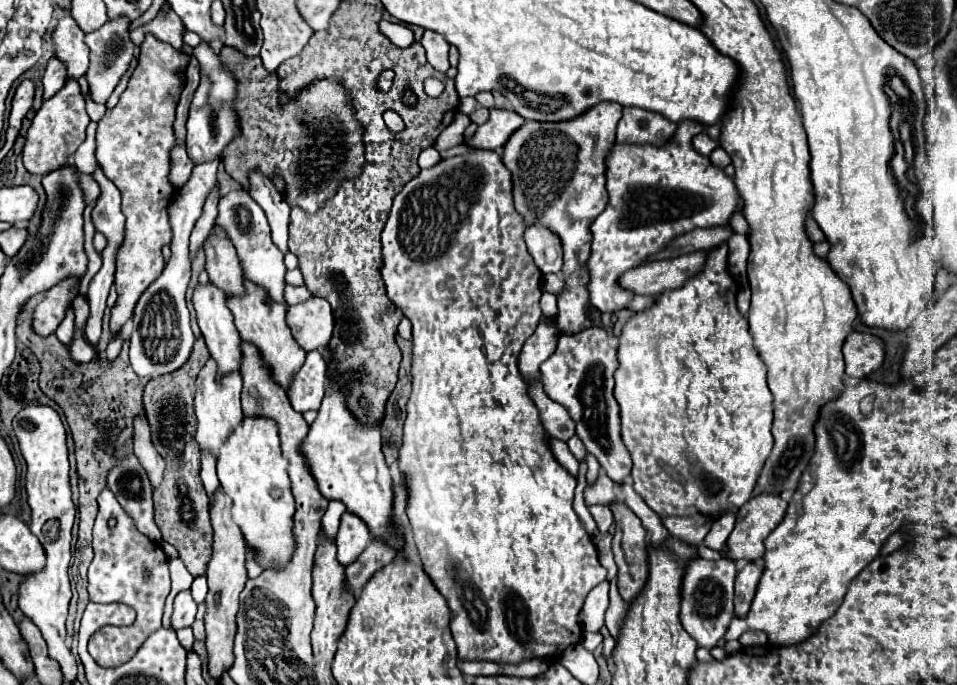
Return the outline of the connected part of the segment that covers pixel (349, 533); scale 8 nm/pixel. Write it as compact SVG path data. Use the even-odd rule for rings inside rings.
M345 511L341 517L339 533L335 537L337 543L337 561L343 565L349 565L349 561L355 561L359 553L365 549L365 545L371 541L371 531L363 519L359 519L355 513Z

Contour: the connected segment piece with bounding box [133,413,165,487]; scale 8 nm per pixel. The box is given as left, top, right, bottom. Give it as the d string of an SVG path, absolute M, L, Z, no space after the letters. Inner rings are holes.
M143 413L135 421L135 437L133 437L133 443L135 443L135 455L137 455L139 463L141 463L141 467L145 469L151 485L157 487L161 483L161 479L163 479L165 461L163 461L163 457L157 453L157 449L151 443L149 425L147 425L147 419L145 419Z

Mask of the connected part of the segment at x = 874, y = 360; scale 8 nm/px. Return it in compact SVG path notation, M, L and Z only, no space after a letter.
M853 331L845 339L843 355L845 355L845 373L849 377L861 379L883 365L885 343L877 335Z

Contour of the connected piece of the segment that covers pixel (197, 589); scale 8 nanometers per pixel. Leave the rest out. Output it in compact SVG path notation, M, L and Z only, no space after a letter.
M205 575L195 577L195 581L191 585L191 593L193 593L193 599L197 603L205 601L205 595L207 595L207 577Z

